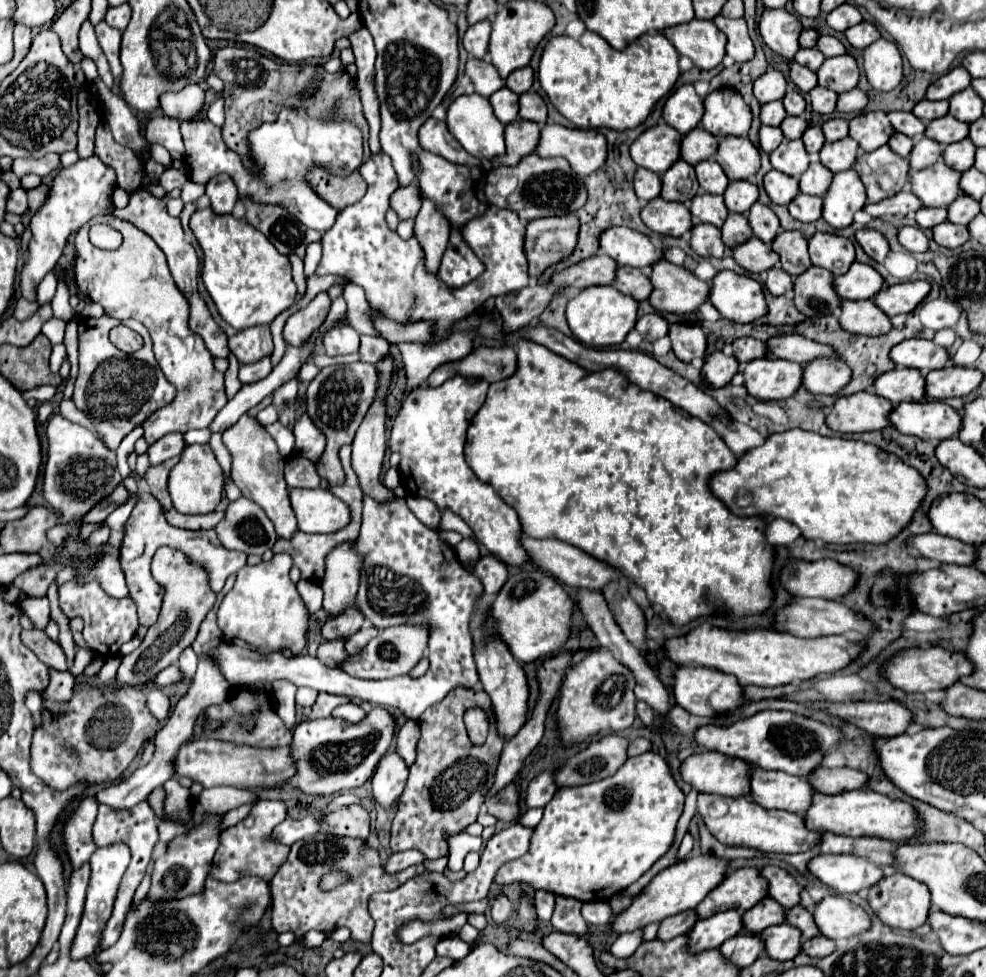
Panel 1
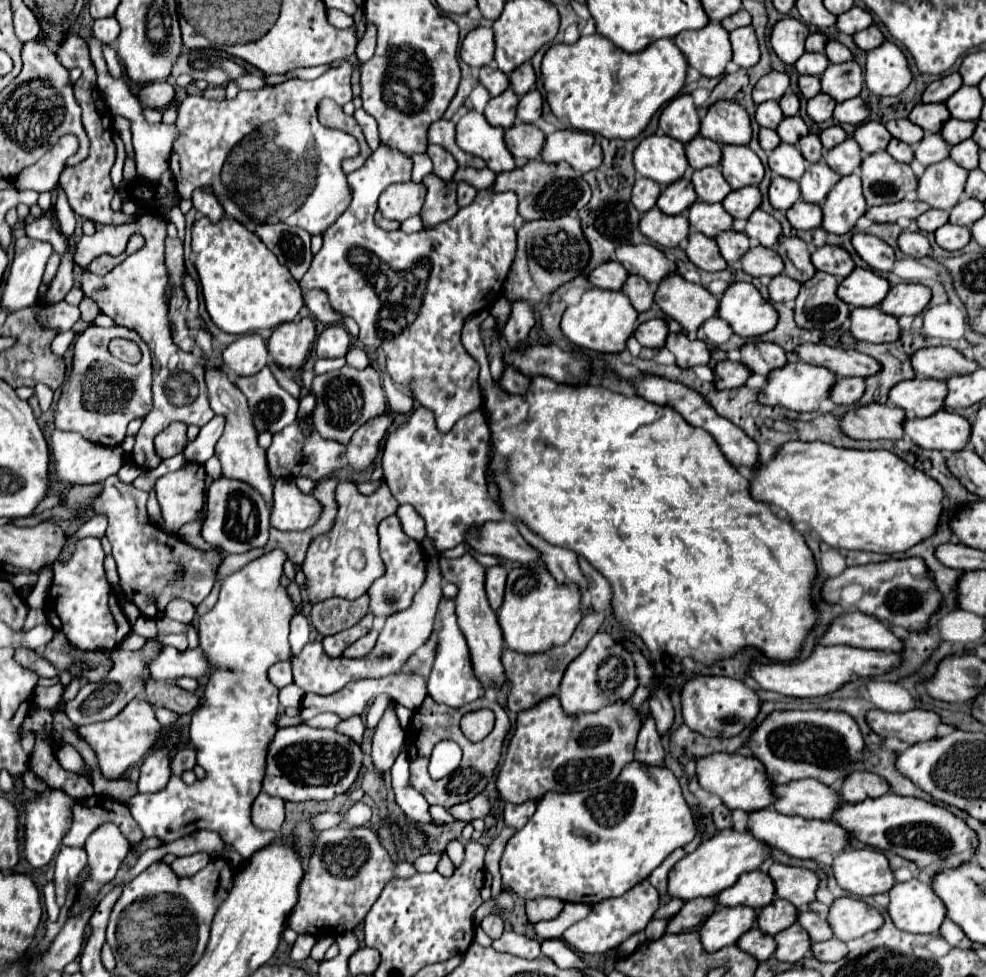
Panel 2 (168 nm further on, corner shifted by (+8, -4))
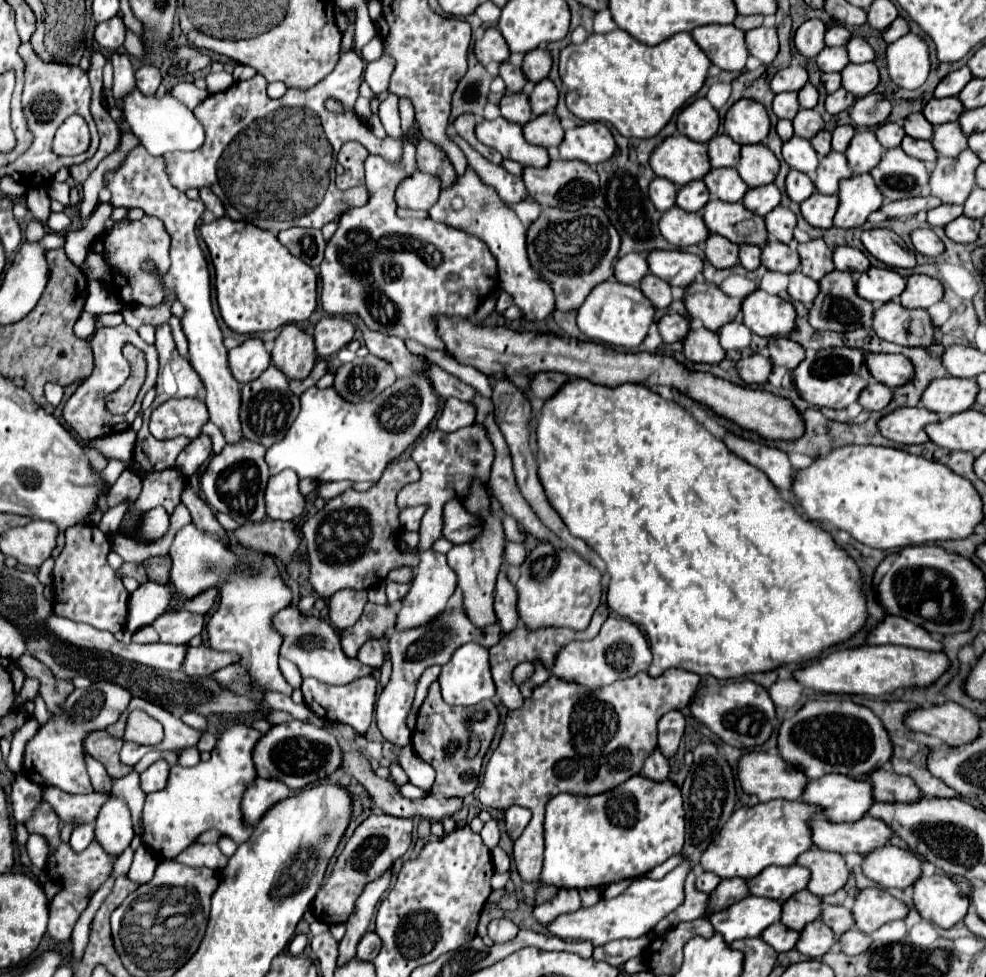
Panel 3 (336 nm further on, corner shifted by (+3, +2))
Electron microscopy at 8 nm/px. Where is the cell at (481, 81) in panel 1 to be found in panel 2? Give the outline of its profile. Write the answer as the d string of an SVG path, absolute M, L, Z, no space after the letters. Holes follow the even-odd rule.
M482 66L478 72L478 80L490 92L490 96L498 96L508 88L508 76L500 72L496 66L494 70L490 66Z

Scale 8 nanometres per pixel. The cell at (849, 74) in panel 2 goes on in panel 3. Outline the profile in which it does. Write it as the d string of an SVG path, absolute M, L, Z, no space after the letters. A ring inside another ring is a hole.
M873 62L849 64L841 72L841 76L843 76L843 88L847 92L851 92L853 96L857 96L857 98L867 96L879 84L879 70L877 70L877 66Z

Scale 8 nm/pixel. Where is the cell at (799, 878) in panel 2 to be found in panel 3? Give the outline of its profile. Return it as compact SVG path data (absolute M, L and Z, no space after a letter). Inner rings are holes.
M819 848L805 852L797 860L797 864L803 864L811 870L809 890L815 896L835 894L837 890L841 890L847 884L847 878L851 874L849 866L845 864L843 854L827 852L827 850L819 850Z

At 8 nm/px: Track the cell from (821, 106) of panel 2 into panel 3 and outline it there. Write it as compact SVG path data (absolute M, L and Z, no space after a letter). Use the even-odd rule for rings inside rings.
M839 88L837 92L833 92L833 94L827 96L825 108L827 108L827 112L831 112L831 114L839 114L839 112L851 108L851 106L853 106L853 100L855 100L853 94L845 92L845 88Z

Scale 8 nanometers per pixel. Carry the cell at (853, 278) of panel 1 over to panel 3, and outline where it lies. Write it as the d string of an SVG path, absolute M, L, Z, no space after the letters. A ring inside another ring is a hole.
M869 268L857 282L857 294L873 304L885 304L905 290L905 278L889 268Z

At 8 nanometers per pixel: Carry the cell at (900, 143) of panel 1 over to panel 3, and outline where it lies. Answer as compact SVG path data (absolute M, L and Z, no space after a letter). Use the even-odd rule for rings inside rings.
M905 136L903 142L901 142L901 148L917 158L917 160L923 160L923 162L933 162L937 158L937 152L933 150L933 144L929 140L917 140L917 138L909 138Z

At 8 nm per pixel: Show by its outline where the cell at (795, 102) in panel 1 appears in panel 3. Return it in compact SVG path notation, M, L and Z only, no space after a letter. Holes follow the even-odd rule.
M805 84L799 90L799 102L801 102L801 108L815 108L819 102L819 90L813 84Z

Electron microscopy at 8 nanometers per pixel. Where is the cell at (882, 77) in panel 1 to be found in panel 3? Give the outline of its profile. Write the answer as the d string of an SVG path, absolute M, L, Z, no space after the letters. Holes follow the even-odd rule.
M905 34L887 48L887 70L891 80L907 90L919 88L931 70L929 46L917 34Z

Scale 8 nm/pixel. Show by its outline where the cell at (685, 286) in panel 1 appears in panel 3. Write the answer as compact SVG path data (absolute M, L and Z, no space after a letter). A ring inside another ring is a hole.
M699 280L687 288L685 306L691 318L699 318L705 328L717 332L721 326L735 320L741 310L741 300L723 294L715 284Z

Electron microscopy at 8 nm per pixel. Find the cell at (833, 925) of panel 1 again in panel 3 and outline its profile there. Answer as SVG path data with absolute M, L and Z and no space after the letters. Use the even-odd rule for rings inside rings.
M883 888L861 890L861 894L857 896L855 906L853 906L855 926L865 934L875 932L877 928L881 928L883 924L887 924L891 920L905 918L907 912L909 912L907 904L903 900L893 898Z

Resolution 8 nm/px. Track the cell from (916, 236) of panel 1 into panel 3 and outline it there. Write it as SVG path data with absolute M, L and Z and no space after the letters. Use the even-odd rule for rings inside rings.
M919 228L919 230L915 230L911 234L911 240L913 240L913 246L915 246L917 252L921 252L925 256L931 256L931 258L939 256L945 250L943 242L939 240L939 236L931 228Z

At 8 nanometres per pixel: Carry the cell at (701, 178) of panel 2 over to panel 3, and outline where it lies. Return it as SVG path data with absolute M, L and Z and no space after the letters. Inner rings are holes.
M713 168L703 182L707 184L711 198L723 202L741 202L749 190L741 176L737 176L735 168Z

